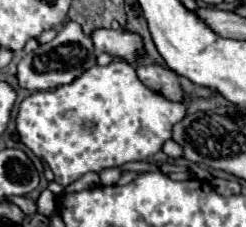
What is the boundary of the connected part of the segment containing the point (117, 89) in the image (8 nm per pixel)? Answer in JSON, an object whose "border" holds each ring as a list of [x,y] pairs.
{"border":[[[113,61],[107,67],[91,67],[71,85],[53,91],[37,91],[23,99],[17,115],[17,131],[39,159],[55,173],[55,181],[69,185],[81,175],[127,161],[143,161],[155,155],[173,135],[173,123],[185,117],[185,105],[173,103],[147,89],[131,65]]]}

